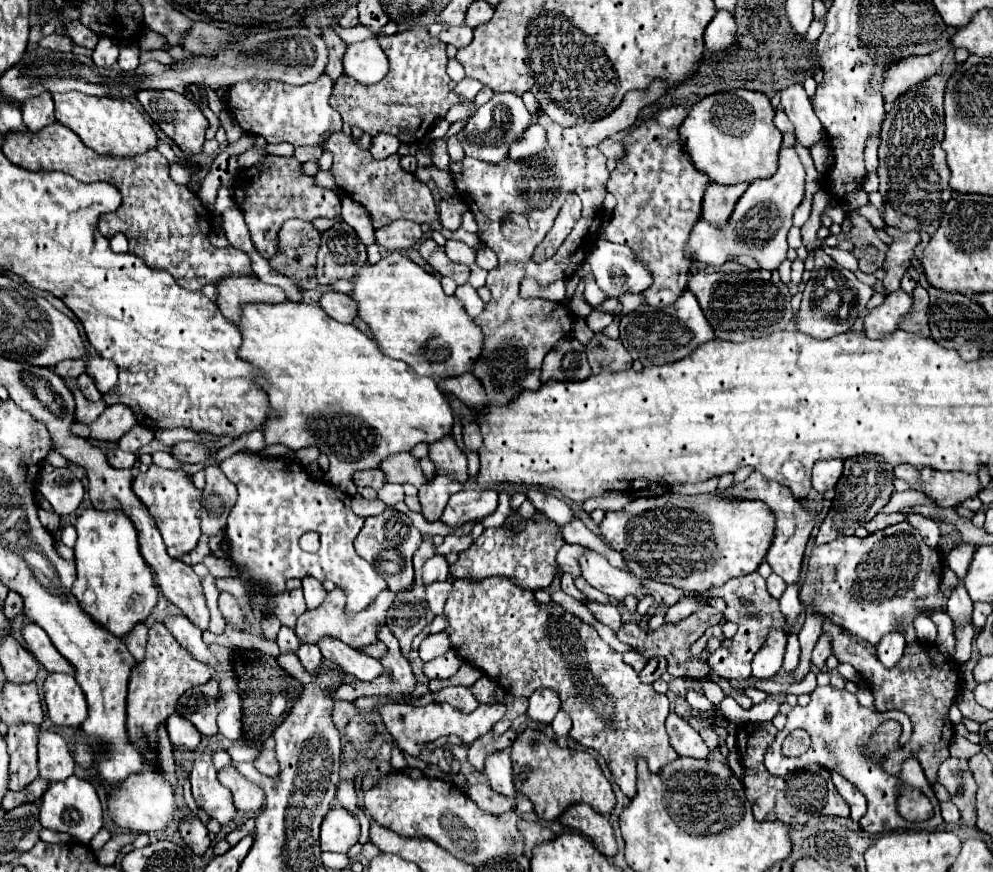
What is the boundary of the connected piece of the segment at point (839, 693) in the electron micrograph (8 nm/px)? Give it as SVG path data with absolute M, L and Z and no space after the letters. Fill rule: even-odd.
M818 686L814 692L812 692L812 700L808 706L794 706L788 714L788 722L786 726L778 732L774 744L768 748L768 754L764 758L764 764L766 764L766 770L774 776L786 776L786 774L792 774L794 770L800 770L804 766L810 766L810 764L818 764L818 766L824 766L828 772L836 772L840 776L844 776L846 780L850 780L866 798L868 798L868 816L874 816L876 818L884 818L884 824L876 824L876 826L882 826L882 828L872 828L872 826L862 826L864 830L868 832L876 832L882 830L882 832L892 832L892 830L934 830L938 828L944 820L940 816L940 802L936 800L934 792L932 792L932 786L928 784L924 772L922 772L922 766L920 762L910 756L902 762L902 770L900 770L900 776L888 776L880 766L872 764L872 762L864 762L860 758L860 754L856 754L856 742L864 742L864 736L872 734L872 730L884 722L884 720L898 720L902 724L902 738L900 738L900 746L904 746L910 736L912 736L912 724L910 724L910 718L900 712L900 710L888 710L888 712L878 712L876 708L866 708L858 702L858 698L846 690L836 690L832 686ZM796 728L802 728L810 734L812 738L812 746L806 754L798 756L798 758L788 758L782 754L782 742L784 738L796 730ZM902 786L914 786L916 790L924 792L928 796L928 800L932 802L934 806L934 816L926 822L906 822L900 814L898 814L898 792Z

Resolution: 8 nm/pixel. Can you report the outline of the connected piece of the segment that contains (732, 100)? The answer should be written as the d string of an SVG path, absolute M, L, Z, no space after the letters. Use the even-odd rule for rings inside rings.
M724 90L696 102L680 124L680 140L692 164L710 176L712 182L738 184L770 178L778 166L782 134L772 124L774 108L766 94L756 90Z

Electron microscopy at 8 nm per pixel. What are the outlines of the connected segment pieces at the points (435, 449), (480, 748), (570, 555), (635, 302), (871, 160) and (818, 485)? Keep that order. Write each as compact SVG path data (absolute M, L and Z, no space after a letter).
M444 438L440 442L430 444L430 460L436 464L438 474L462 484L468 480L466 454L456 446L454 438Z
M508 730L500 736L494 736L492 732L476 738L472 744L470 744L470 750L468 750L468 760L470 764L476 768L476 770L484 770L484 760L488 754L494 754L494 752L500 752L500 750L506 750L514 744L516 740L516 732L514 730Z
M564 544L560 548L560 554L558 554L558 562L560 562L560 568L568 574L572 574L572 578L580 578L582 570L580 570L580 564L578 564L578 558L584 556L588 552L588 548L580 546L580 544Z
M626 292L626 294L620 295L618 297L618 300L622 304L622 310L617 315L618 318L622 318L622 316L624 316L624 314L627 314L628 312L637 310L643 304L641 294L632 294L629 292Z
M870 138L868 140L868 146L864 150L864 160L866 160L868 172L876 172L878 170L878 146L880 146L878 138Z
M820 460L812 470L812 488L826 492L836 486L842 474L842 460Z

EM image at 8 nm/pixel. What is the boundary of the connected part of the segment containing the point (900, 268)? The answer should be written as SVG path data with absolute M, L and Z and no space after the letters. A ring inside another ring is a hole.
M916 230L904 232L900 238L892 240L886 260L884 260L884 270L886 270L886 278L882 280L884 294L890 294L892 290L900 288L900 278L910 268L910 258L918 242L920 242L920 236Z

